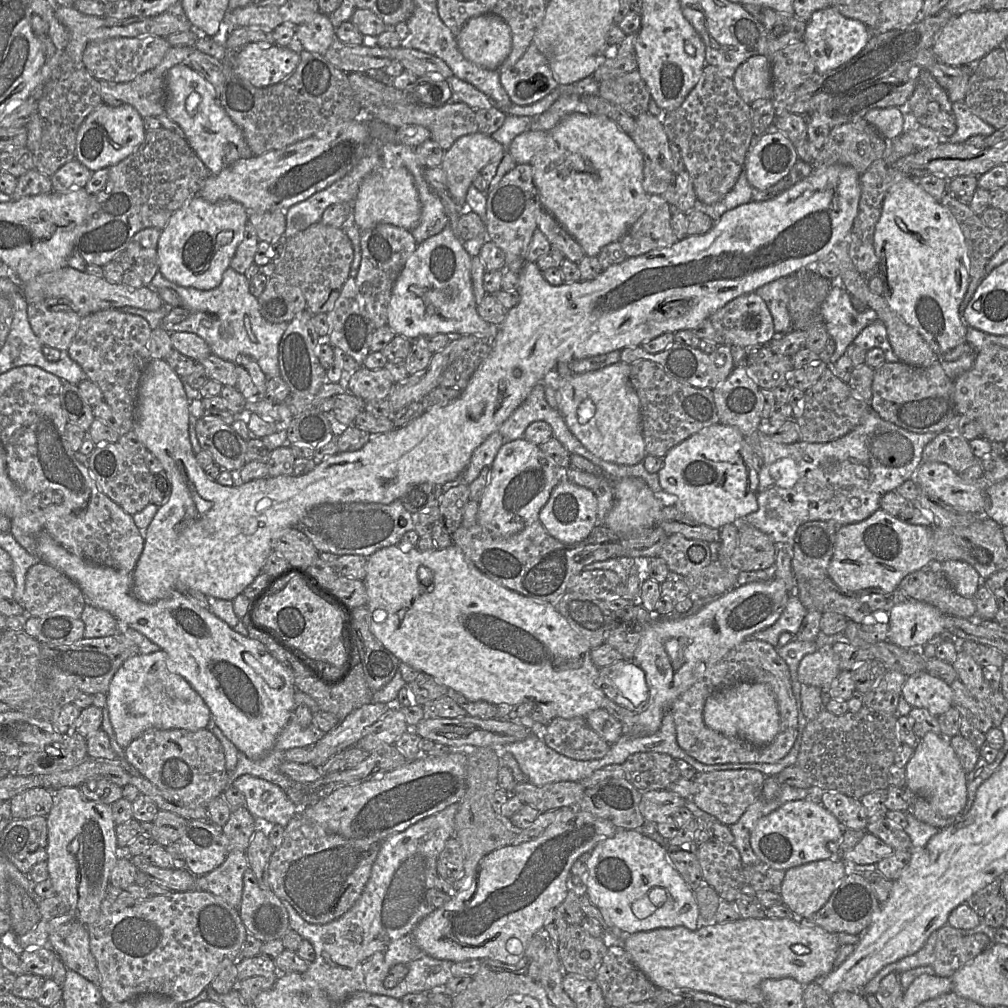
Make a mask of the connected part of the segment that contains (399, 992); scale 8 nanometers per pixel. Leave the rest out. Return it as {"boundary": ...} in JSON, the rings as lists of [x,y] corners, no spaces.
{"boundary":[[[425,954],[417,960],[407,963],[408,973],[391,991],[388,991],[387,996],[401,999],[406,994],[419,990],[423,992],[433,988],[442,988],[453,977],[452,964],[451,961],[433,958]]]}

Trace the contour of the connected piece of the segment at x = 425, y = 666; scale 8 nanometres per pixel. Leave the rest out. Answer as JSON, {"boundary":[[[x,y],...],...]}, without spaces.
{"boundary":[[[399,545],[382,548],[367,558],[367,573],[363,581],[368,593],[370,630],[375,638],[400,662],[431,675],[439,684],[461,693],[468,700],[485,701],[497,707],[533,704],[534,709],[539,710],[549,722],[554,718],[586,717],[590,712],[601,708],[606,695],[597,686],[599,668],[592,662],[589,643],[570,626],[552,603],[535,600],[496,583],[483,574],[456,545],[433,551],[420,551],[417,547]]]}

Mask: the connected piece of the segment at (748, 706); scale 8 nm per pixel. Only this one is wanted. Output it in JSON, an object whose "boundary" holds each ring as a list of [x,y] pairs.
{"boundary":[[[742,682],[712,693],[706,700],[703,720],[707,727],[727,737],[742,738],[754,745],[771,743],[779,732],[780,715],[773,691],[765,684]]]}

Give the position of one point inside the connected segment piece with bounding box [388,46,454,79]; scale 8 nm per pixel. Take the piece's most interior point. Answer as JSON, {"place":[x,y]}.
{"place":[420,63]}

